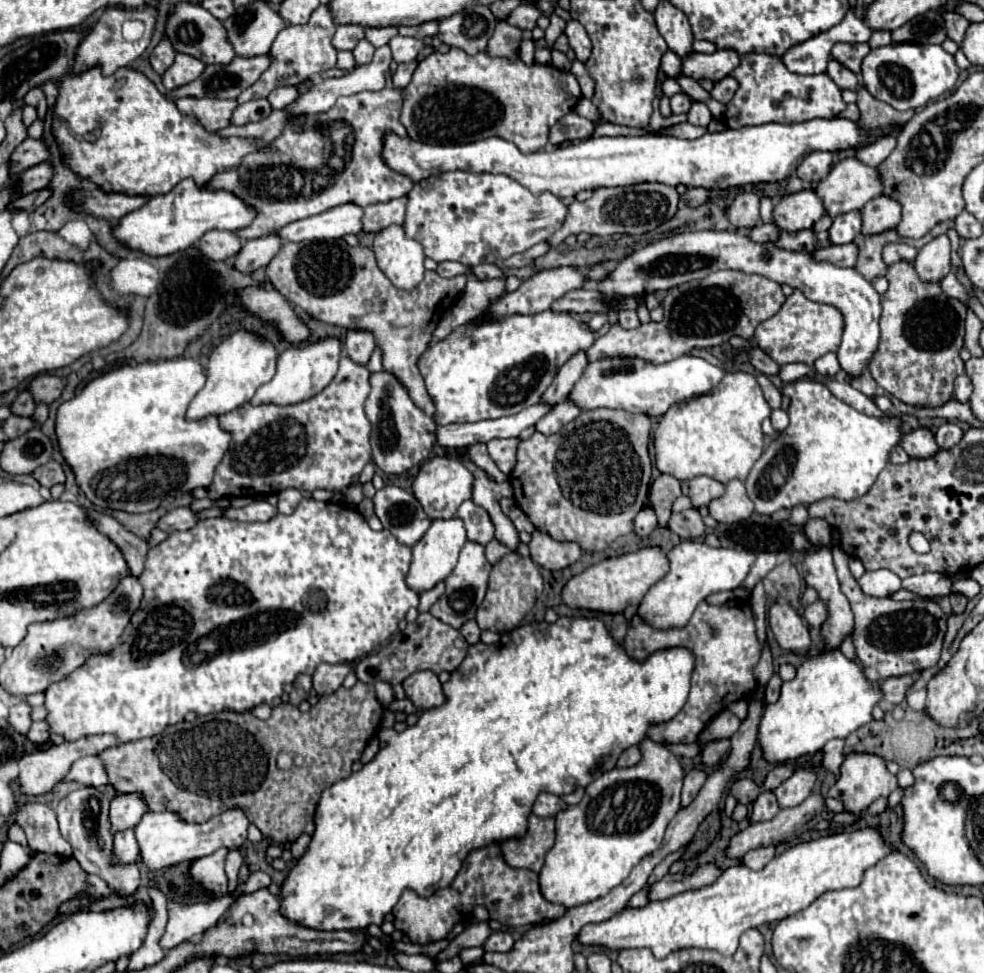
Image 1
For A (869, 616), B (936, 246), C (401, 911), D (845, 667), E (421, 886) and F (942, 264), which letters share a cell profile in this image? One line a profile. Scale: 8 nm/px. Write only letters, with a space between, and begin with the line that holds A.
A
B F
C
D
E

